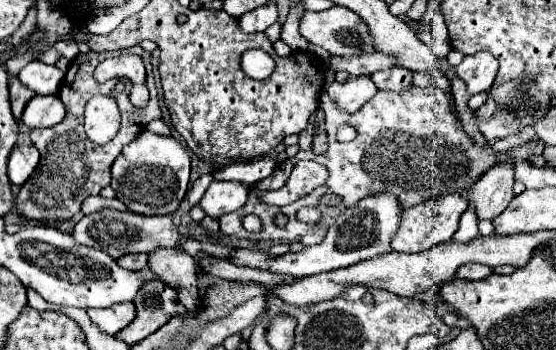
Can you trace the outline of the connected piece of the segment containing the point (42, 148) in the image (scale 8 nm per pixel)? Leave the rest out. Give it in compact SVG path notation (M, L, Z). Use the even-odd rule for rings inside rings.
M138 45L130 47L128 53L140 55L146 65L146 83L150 89L150 103L144 109L138 109L128 101L128 89L116 93L114 91L116 81L98 83L94 79L92 73L94 73L96 65L108 57L118 57L120 53L122 51L110 51L110 53L90 51L90 53L80 53L72 61L72 65L64 77L64 83L60 85L60 91L58 91L58 97L66 105L66 119L48 129L34 129L30 135L34 147L40 151L42 157L40 157L40 165L36 167L36 171L28 177L28 181L20 187L20 191L16 195L16 213L20 217L24 217L28 221L44 221L44 223L62 223L62 221L72 219L80 211L80 205L86 197L98 195L104 187L110 185L110 165L120 155L122 147L126 143L130 143L140 131L144 131L146 123L150 123L152 119L160 119L160 105L158 105L156 85L154 85L154 77L152 77L150 53L142 51ZM94 95L112 95L118 101L120 115L122 115L122 125L120 125L118 135L106 145L92 143L84 133L84 107L86 107L88 99Z

